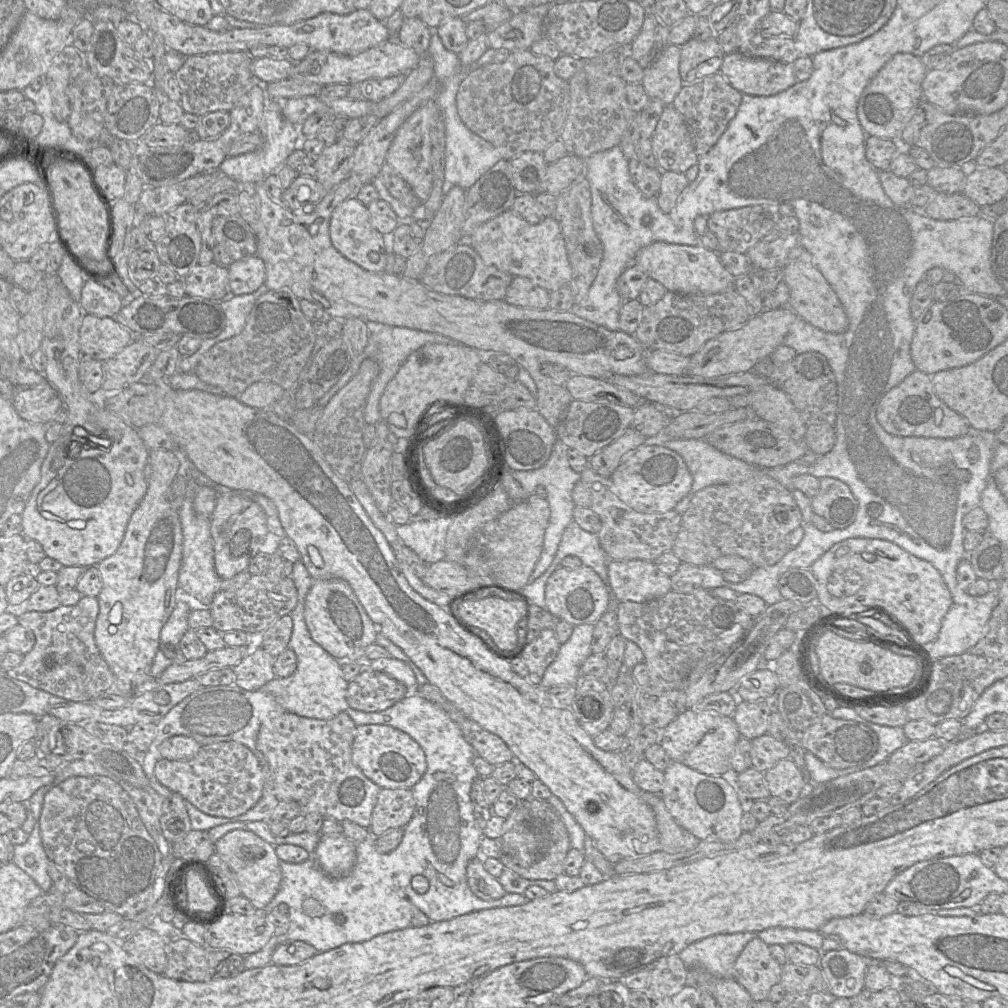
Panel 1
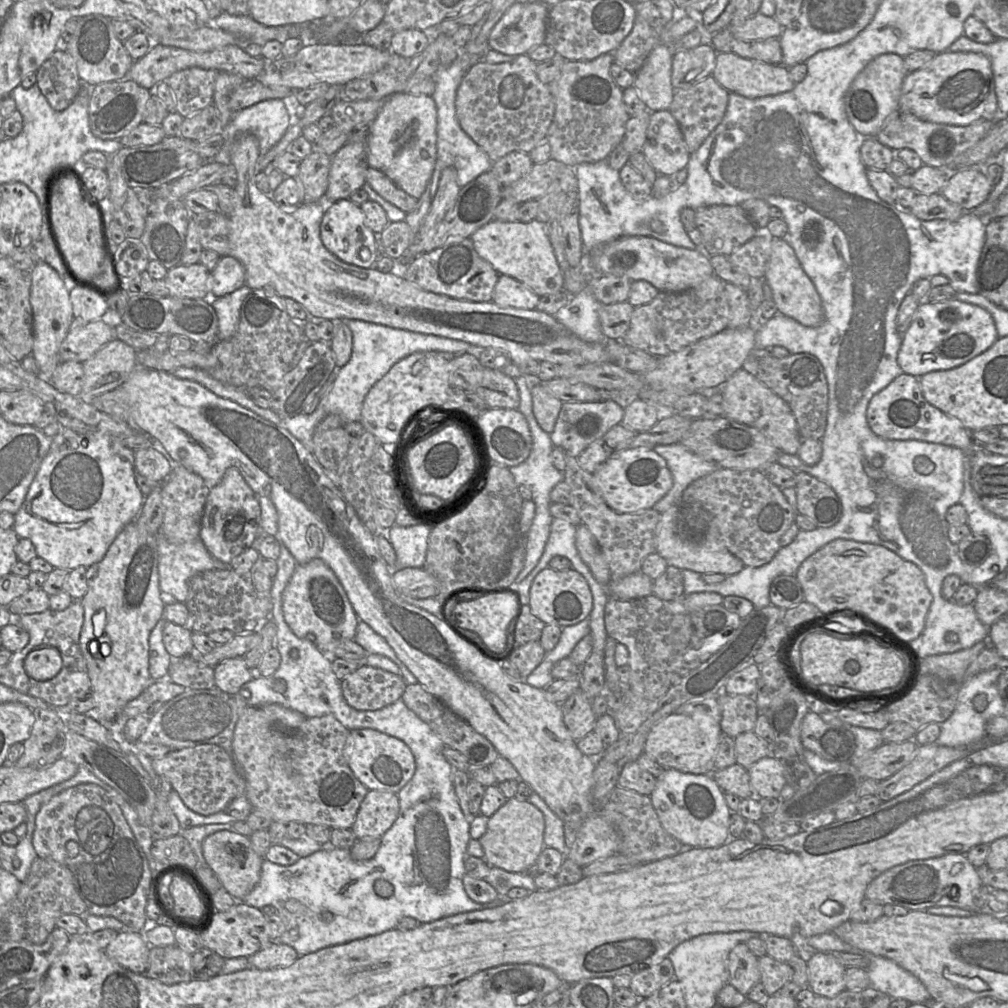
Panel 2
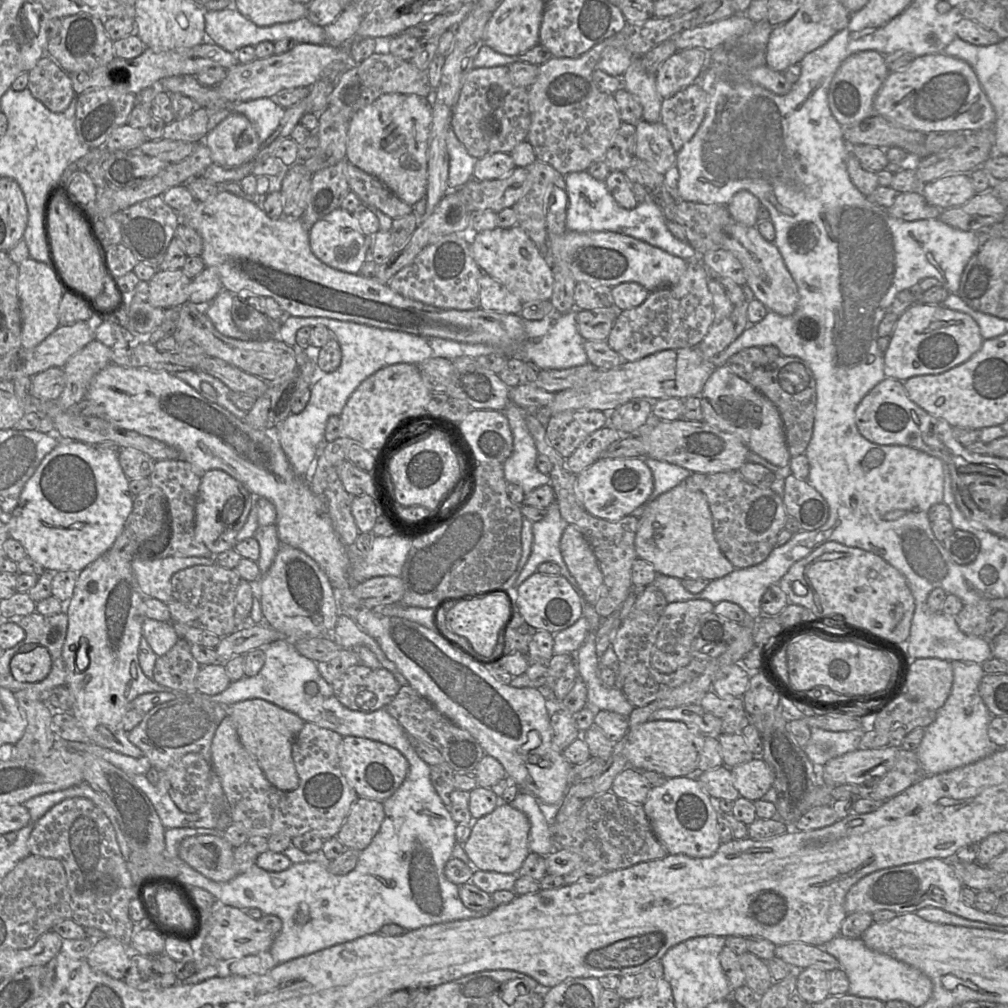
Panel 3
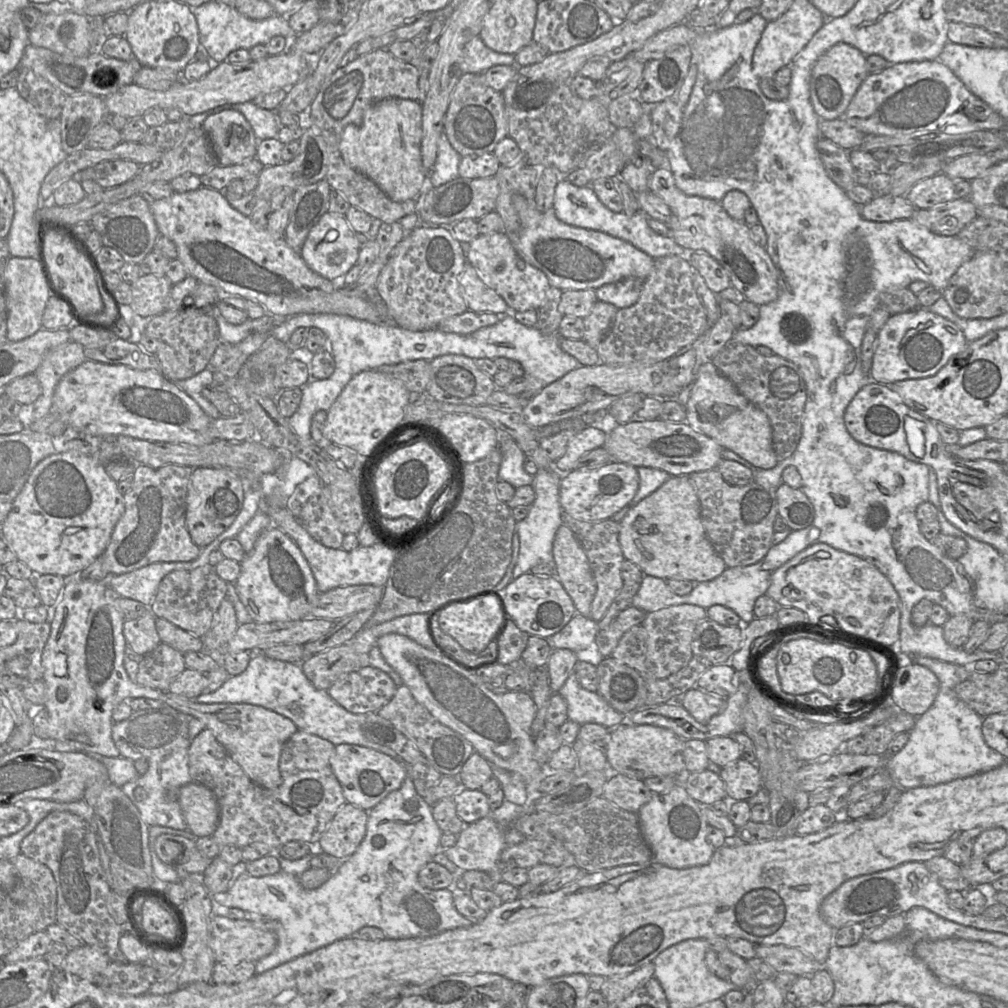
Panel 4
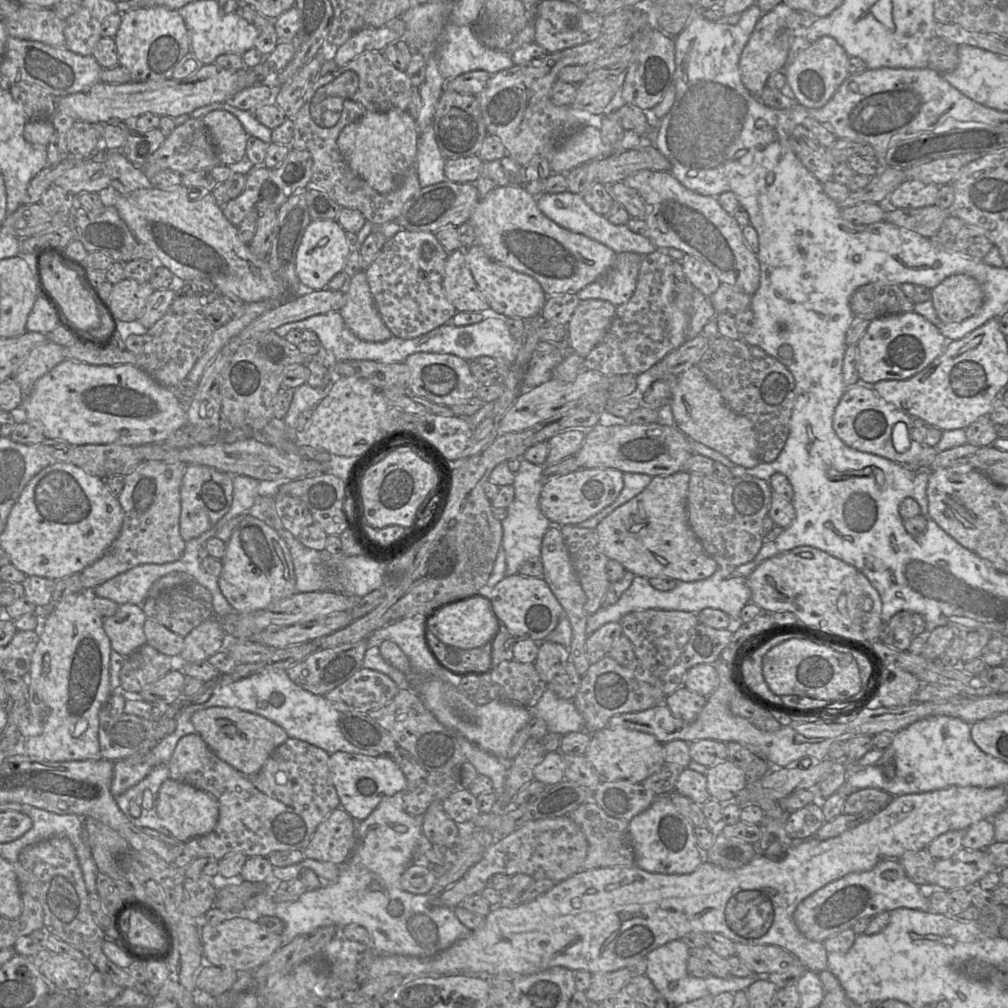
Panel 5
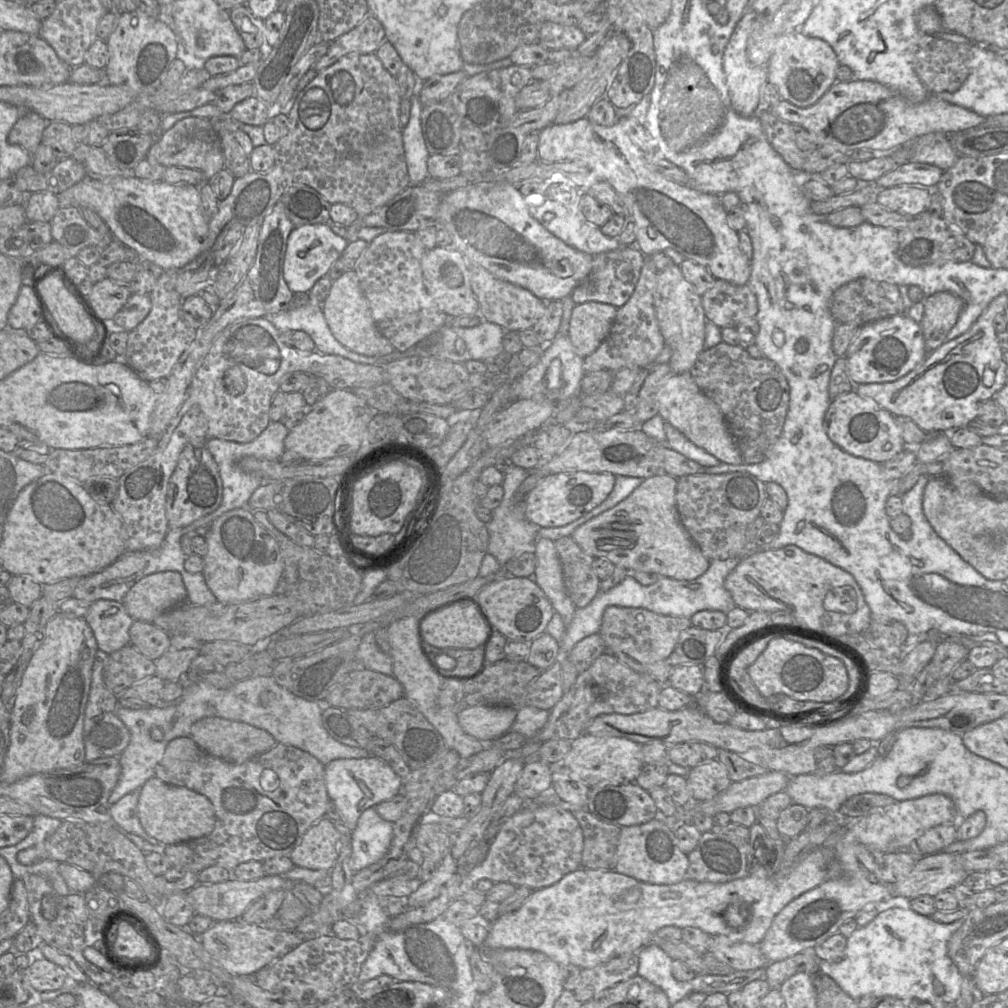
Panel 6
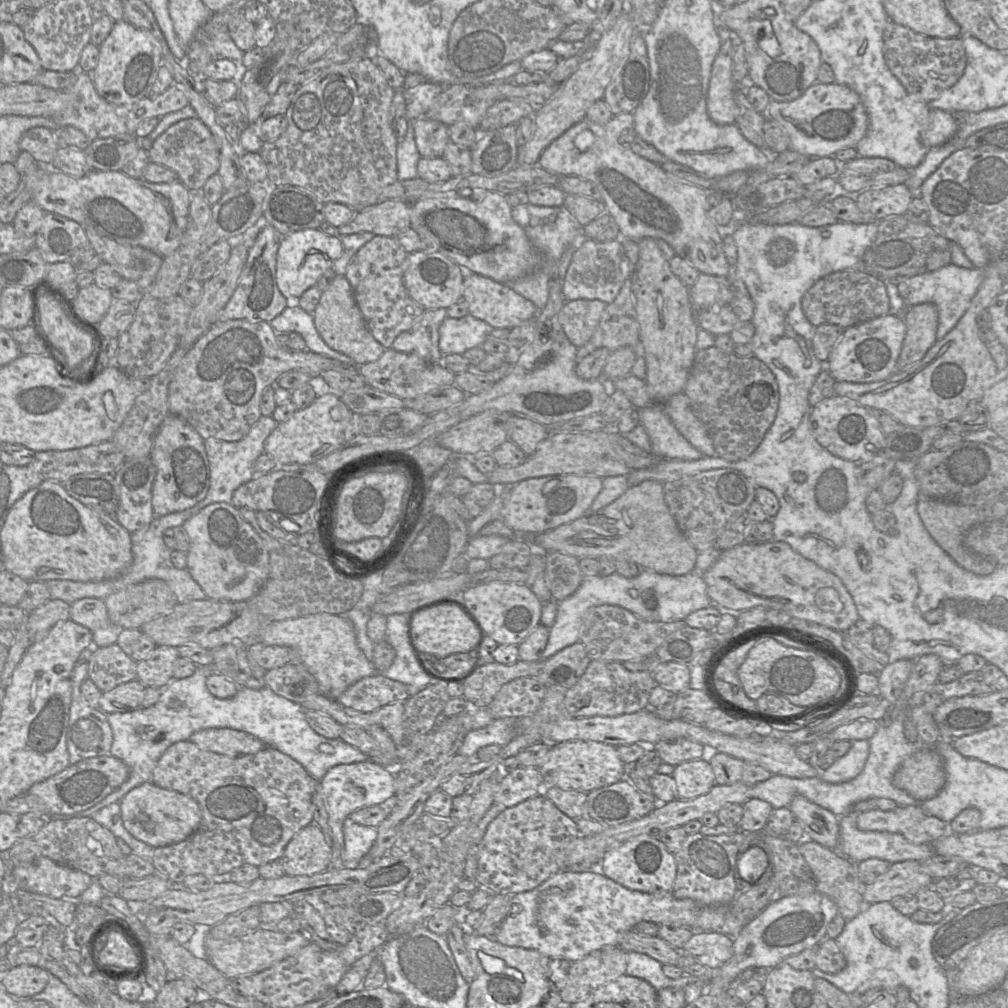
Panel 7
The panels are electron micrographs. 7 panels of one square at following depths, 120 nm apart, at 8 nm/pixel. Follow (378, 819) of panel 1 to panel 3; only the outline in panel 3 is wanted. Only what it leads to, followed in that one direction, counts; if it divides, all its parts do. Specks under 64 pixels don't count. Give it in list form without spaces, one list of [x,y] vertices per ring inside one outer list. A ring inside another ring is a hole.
[[[358,798],[335,837],[346,849],[362,851],[378,833],[384,818],[382,802]]]

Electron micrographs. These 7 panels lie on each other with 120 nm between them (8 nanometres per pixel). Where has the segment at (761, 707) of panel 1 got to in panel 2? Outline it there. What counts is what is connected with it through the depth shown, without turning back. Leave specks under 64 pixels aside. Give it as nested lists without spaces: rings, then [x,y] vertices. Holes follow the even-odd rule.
[[[721,693],[718,702],[722,712],[719,723],[722,734],[735,738],[753,731],[760,714],[754,697]]]

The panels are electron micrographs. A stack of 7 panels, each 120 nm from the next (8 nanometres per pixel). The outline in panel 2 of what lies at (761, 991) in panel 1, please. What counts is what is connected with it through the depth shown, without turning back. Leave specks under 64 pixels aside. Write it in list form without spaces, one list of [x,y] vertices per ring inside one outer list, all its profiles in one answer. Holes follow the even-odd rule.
[[[746,943],[737,944],[729,953],[729,982],[746,996],[751,988],[760,982],[761,974],[758,958],[749,950]]]

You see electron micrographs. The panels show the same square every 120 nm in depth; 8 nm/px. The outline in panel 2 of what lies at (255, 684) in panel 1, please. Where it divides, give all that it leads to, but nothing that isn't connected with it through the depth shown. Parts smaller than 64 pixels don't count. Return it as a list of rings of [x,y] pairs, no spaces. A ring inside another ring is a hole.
[[[243,657],[226,660],[214,668],[215,687],[228,694],[237,694],[242,687],[256,676]]]

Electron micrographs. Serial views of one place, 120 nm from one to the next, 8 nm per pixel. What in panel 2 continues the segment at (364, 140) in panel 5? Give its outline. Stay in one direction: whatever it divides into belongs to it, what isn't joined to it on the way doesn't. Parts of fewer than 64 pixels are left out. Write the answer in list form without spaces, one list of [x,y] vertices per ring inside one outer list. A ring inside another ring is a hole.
[[[395,93],[385,99],[366,136],[367,164],[380,170],[396,186],[419,200],[437,160],[437,108],[431,96]]]

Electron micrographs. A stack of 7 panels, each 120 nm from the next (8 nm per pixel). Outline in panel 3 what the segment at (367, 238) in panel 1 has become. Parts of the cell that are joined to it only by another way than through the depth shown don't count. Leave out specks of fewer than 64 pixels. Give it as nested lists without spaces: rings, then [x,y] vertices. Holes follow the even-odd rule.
[[[338,208],[317,221],[309,231],[313,254],[327,266],[339,271],[358,274],[367,260],[365,235],[353,214]]]

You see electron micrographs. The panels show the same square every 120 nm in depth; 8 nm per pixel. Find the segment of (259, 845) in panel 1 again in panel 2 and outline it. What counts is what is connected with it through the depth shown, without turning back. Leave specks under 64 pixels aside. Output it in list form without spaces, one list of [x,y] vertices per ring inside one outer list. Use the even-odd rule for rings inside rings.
[[[230,830],[218,831],[204,839],[202,855],[225,890],[237,900],[243,900],[260,880],[264,857],[253,850],[248,836]]]

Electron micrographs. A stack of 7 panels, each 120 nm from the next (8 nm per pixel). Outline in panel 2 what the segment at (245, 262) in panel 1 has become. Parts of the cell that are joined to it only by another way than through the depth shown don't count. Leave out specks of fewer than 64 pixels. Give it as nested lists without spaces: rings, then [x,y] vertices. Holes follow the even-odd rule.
[[[231,255],[221,256],[215,268],[210,272],[211,292],[209,298],[218,298],[245,285],[243,264]]]

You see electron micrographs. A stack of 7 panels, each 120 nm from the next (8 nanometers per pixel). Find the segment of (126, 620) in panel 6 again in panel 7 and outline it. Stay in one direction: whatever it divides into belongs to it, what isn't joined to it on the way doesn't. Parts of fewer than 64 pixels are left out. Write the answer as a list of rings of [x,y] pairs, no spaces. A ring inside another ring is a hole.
[[[83,598],[70,604],[70,620],[87,627],[93,635],[93,646],[117,643],[123,628],[111,622],[105,602],[99,598]]]

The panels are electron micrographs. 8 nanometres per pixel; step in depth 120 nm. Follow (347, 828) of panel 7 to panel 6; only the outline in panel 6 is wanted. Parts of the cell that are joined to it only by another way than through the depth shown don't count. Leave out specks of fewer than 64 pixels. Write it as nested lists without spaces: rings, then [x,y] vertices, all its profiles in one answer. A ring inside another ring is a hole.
[[[375,806],[363,811],[352,831],[350,869],[356,873],[387,853],[393,838],[393,823],[382,819]]]

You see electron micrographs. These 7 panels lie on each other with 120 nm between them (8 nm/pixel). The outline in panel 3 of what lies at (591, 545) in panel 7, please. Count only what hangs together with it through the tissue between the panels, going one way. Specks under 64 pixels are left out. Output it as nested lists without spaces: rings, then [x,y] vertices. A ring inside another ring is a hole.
[[[684,481],[661,494],[646,508],[639,518],[634,544],[638,558],[650,562],[658,574],[678,579],[712,581],[735,570],[735,567],[722,553],[715,539],[712,514],[705,494],[699,490],[692,490]]]

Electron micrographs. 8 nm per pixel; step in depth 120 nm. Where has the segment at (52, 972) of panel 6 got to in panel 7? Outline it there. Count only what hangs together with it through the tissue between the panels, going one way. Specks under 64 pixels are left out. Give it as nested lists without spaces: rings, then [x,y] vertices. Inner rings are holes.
[[[21,965],[15,966],[1,976],[1,982],[12,997],[16,999],[31,999],[35,994],[42,992],[50,973],[41,967]]]

